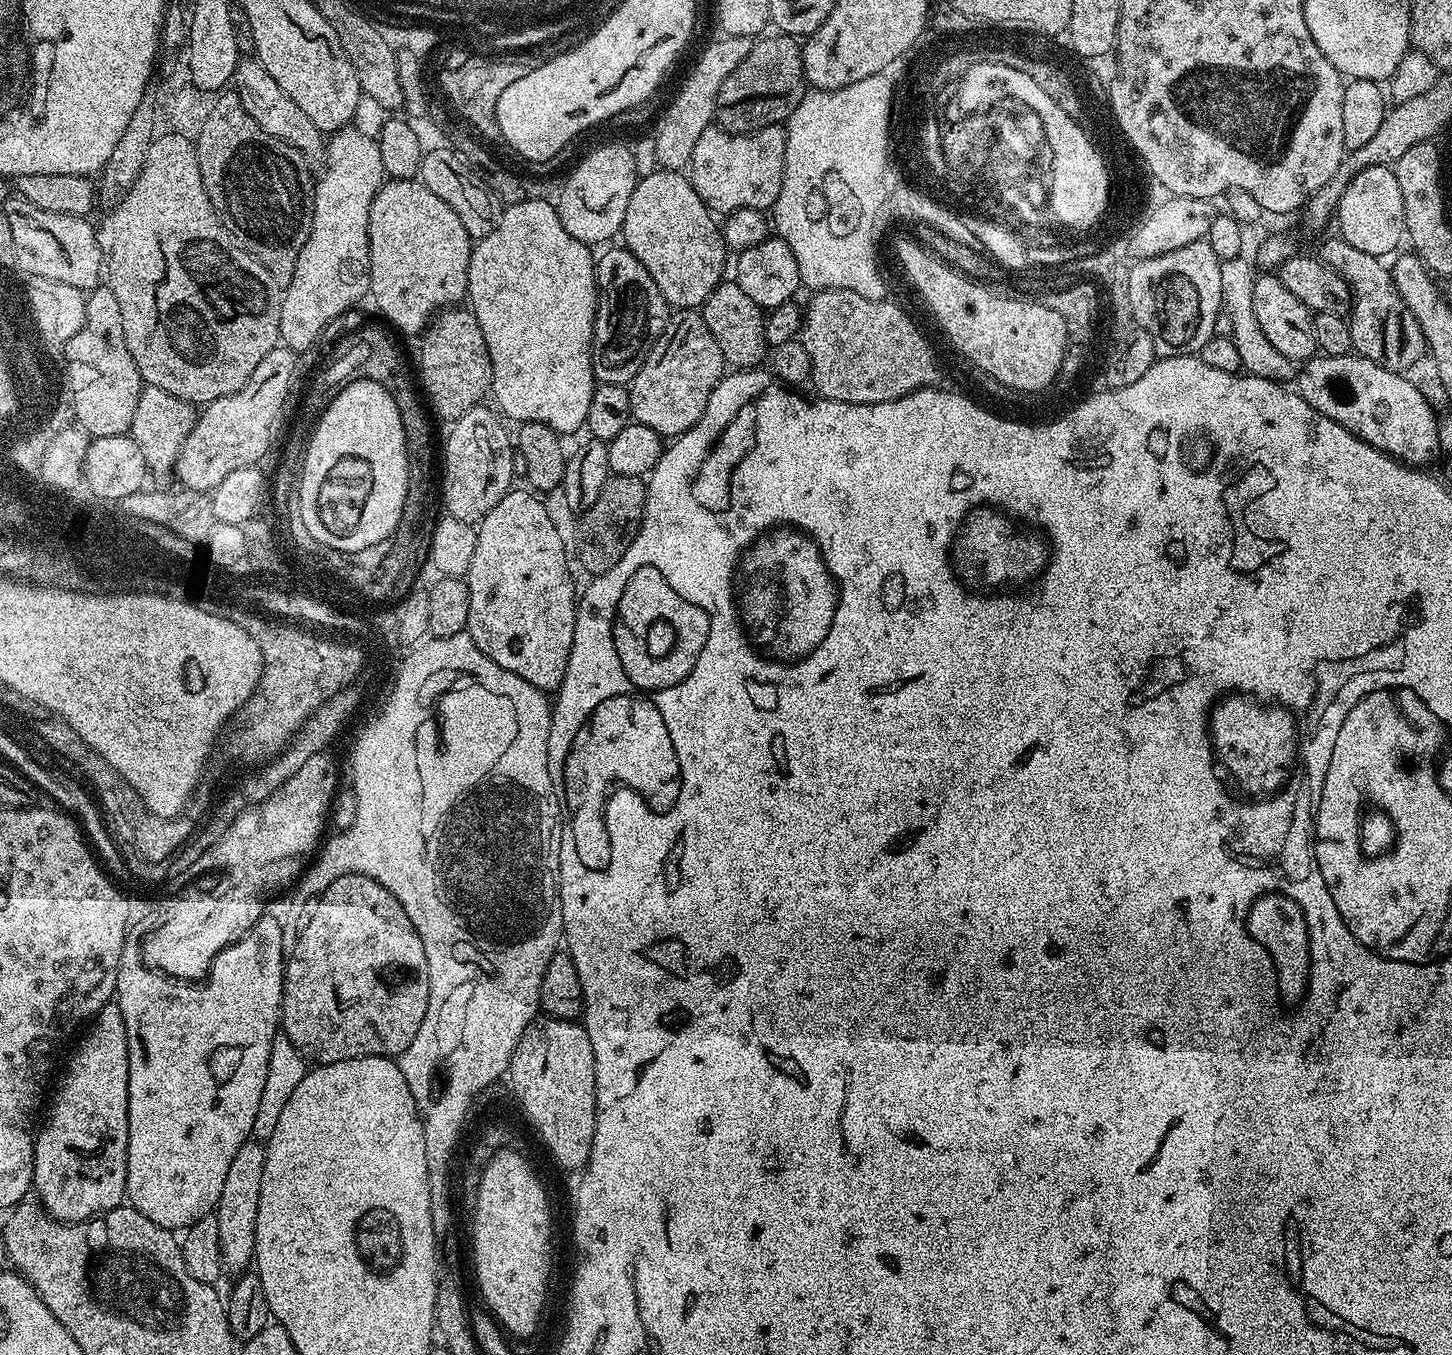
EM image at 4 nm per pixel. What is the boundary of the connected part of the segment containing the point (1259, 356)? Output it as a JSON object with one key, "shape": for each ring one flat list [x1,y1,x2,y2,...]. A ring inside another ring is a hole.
{"shape":[[1243,257,1226,259,1219,266,1222,289,1222,312,1232,323,1230,335,1234,346,1238,348,1241,358,1241,369,1249,376,1266,378,1277,382,1288,382,1297,375,1297,365,1286,354,1281,354,1277,348,1262,334,1262,328,1258,326,1258,318,1254,315,1252,294,1254,292,1254,276,1248,273,1248,264]]}

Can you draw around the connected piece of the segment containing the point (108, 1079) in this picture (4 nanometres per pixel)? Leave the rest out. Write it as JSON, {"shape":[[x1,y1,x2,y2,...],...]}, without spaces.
{"shape":[[115,1002,103,1004,94,1017,92,1029,68,1060,56,1093,52,1096,52,1109,44,1129,35,1133,36,1153,32,1182,39,1203,48,1211,49,1217,63,1224,77,1224,79,1220,90,1220,105,1212,121,1207,125,1203,126,1162,128,1161,128,1075,130,1058,126,1042,126,1026,122,1022,122,1010]]}

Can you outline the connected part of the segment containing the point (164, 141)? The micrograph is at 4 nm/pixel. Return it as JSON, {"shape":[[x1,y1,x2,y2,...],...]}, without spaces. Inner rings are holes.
{"shape":[[178,133,157,138,146,152,141,172,112,209,112,237,106,240,106,284,114,290,114,298,118,298,122,334,126,334,126,350,130,350,130,358,134,358,138,366,141,381,158,386,158,390,166,390,166,394,174,394,174,398,182,398,193,406,203,406,242,390,250,374,254,374,258,362,262,362,262,358,266,358,266,354,280,344,282,289,274,282,274,278,270,278,266,266,259,264,247,250,241,248,239,242,229,234,228,227,220,221,210,194,206,194,193,138]]}

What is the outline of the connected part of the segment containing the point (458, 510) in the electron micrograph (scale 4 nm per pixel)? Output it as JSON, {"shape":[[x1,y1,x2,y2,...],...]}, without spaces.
{"shape":[[477,406,471,408,466,414,462,414,451,425,448,437,442,440,442,464,444,460,444,506,442,508,447,515,458,518,462,522,476,526,483,520,494,506,513,487,512,484,512,460,514,464,514,440,504,429,505,421,491,407]]}

